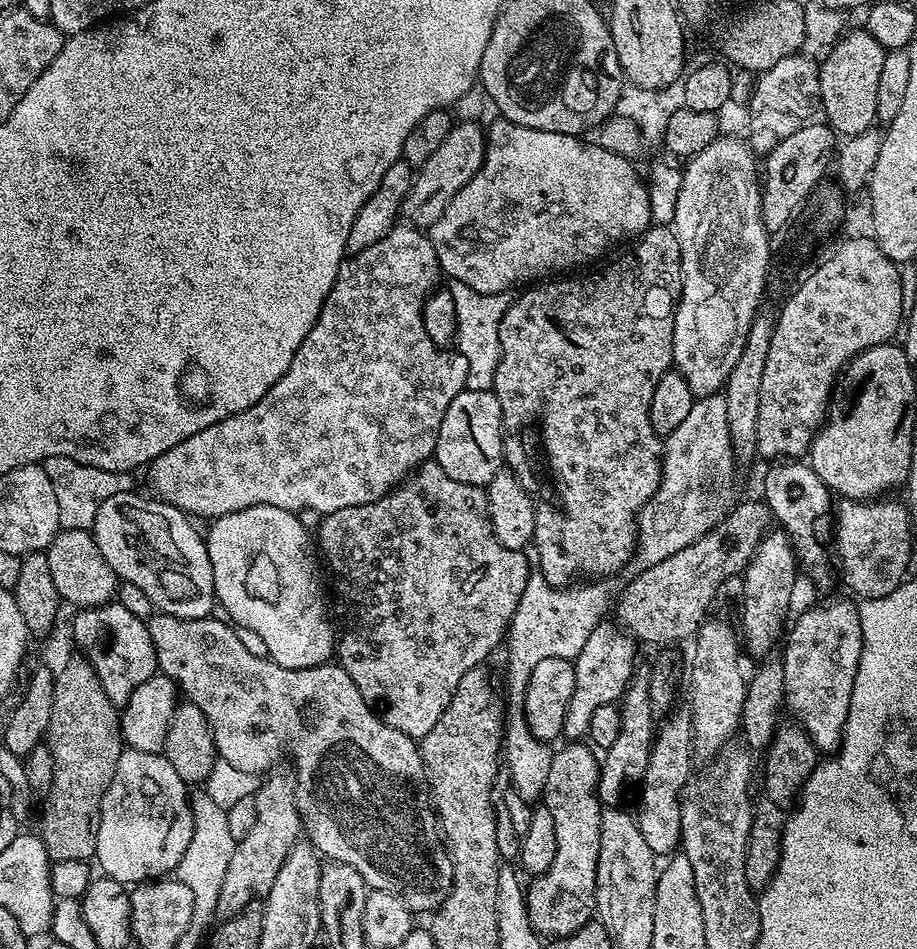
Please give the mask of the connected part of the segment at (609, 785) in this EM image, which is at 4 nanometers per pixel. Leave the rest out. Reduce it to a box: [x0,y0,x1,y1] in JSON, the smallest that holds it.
[596,671,658,806]

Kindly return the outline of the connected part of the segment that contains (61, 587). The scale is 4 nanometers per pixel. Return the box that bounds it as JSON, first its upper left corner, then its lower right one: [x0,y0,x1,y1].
[46,528,118,609]

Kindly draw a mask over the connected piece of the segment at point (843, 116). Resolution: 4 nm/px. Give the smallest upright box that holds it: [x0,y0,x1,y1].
[819,31,886,138]

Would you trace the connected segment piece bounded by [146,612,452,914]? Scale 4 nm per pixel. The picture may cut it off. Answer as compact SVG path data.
M160 612L149 616L146 623L150 630L150 638L156 647L157 669L163 675L176 681L179 691L183 695L184 692L188 695L185 696L187 703L198 706L198 710L202 710L202 714L206 714L206 722L210 722L210 730L216 743L217 757L230 762L230 766L234 766L234 770L264 774L275 769L279 765L276 763L289 752L292 755L293 766L291 765L291 767L294 769L296 778L296 809L300 815L302 832L307 839L312 841L312 845L315 846L321 857L337 864L354 866L354 870L358 870L358 874L362 874L369 889L394 893L412 909L413 913L435 913L452 888L452 858L448 855L448 849L442 843L441 837L434 827L434 820L430 815L429 805L426 803L426 773L417 741L402 734L402 730L394 730L394 726L386 726L386 722L382 722L380 717L372 711L372 707L365 702L362 694L358 694L358 686L354 686L350 674L346 674L346 670L341 668L339 663L329 662L309 668L283 668L278 666L278 662L269 660L267 656L250 654L250 650L246 650L246 646L242 646L242 641L238 639L236 628L232 624L223 624L212 619L211 616L179 620L171 616L169 612Z

